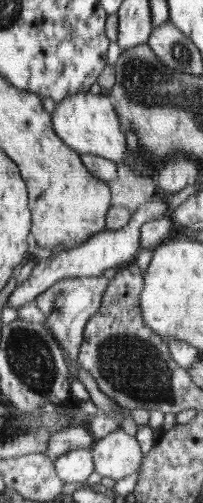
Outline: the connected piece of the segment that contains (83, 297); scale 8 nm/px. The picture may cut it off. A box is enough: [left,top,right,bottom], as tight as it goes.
[34,275,109,385]

